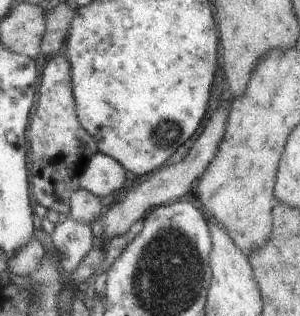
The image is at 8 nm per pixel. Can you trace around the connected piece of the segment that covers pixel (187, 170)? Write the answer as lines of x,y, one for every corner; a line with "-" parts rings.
217,109
212,113
210,120
203,133
197,137
189,154
176,165
165,166
145,177
140,178
135,185
128,187
122,198
114,203
110,209
105,210
103,217
99,219
104,225
105,240
110,236
117,237
129,231
129,227
139,219
144,219
152,208
157,206
171,205
178,202
185,193
189,193
195,187
196,181
204,175
210,164
217,157
218,148
226,135
226,126
228,125
228,118
230,117
230,109

